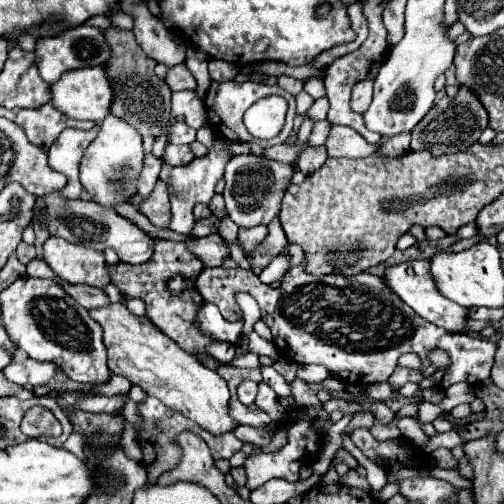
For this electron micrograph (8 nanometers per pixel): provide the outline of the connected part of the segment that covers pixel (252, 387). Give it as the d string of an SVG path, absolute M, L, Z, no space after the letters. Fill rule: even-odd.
M249 379L241 381L239 387L237 387L237 397L239 397L239 401L243 405L251 405L255 401L255 397L257 397L257 383L253 383Z

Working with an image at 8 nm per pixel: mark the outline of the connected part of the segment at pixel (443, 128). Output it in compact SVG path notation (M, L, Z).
M459 85L459 93L455 99L443 97L433 105L433 111L417 123L417 127L411 131L411 151L429 151L433 155L445 155L453 151L467 151L479 135L489 127L489 115L483 107L483 103L475 97L475 91L471 91L465 85Z

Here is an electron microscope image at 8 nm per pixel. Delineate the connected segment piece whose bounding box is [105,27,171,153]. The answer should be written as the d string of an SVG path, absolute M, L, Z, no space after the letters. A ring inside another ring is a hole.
M107 29L105 37L111 45L113 57L107 61L105 71L109 75L109 81L115 89L115 99L113 99L113 107L111 113L115 117L125 119L127 123L131 123L143 137L143 149L149 153L153 147L153 141L157 137L157 133L165 127L167 119L169 119L169 111L171 111L171 89L167 83L163 83L157 75L155 75L155 61L149 59L141 47L137 45L137 41L133 39L133 31L121 31L121 29Z

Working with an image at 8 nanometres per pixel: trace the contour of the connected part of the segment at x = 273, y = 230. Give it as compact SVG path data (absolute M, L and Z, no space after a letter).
M275 217L269 225L267 225L267 229L269 229L269 235L267 235L267 239L255 249L255 253L253 253L253 267L257 265L257 267L261 267L261 269L265 269L275 257L279 257L279 255L287 255L289 257L289 251L287 251L287 245L289 245L289 241L287 241L287 237L285 237L285 231L281 229L281 223L279 223L279 219Z

